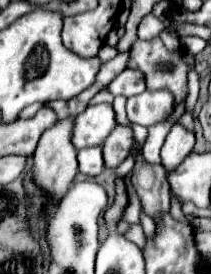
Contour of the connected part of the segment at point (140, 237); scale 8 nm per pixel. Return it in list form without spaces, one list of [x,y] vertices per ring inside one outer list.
[[[131,225],[131,229],[125,233],[125,237],[129,237],[137,247],[145,247],[145,235],[143,235],[143,229],[141,225]]]

